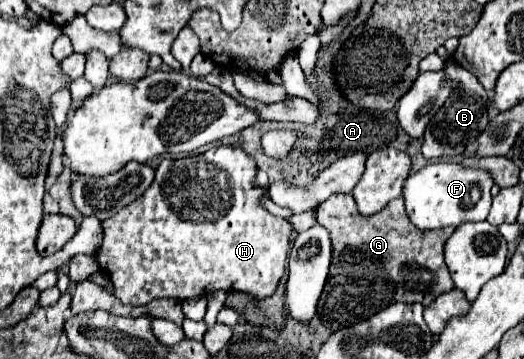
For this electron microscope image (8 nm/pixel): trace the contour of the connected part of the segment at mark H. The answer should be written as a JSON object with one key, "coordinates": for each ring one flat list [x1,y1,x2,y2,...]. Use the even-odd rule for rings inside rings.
{"coordinates":[[216,146,210,148,204,154,198,156,186,156,186,158,166,158,160,162,160,166,156,168,156,178,150,184,150,188,136,198,134,202,130,202,128,206,124,206,116,216,108,218,102,222,104,228,104,242,100,246,100,250,96,252,98,264,102,270,108,272,112,284,114,284,114,296,122,302,122,304,130,304,130,306,144,306,156,298,172,298,172,300,188,300,188,298,196,298,196,296,206,296,212,294,216,290,224,290,224,292,244,292,248,296,252,296,254,300,266,300,276,292,276,286,280,282,280,278,286,272,286,258,288,258,288,250,290,250,290,236,294,232,294,226,288,220,276,218,272,216,266,208,262,208,260,200,264,196,268,196,266,188,256,186,256,162,252,160,252,156,248,156,242,148,236,146]]}

